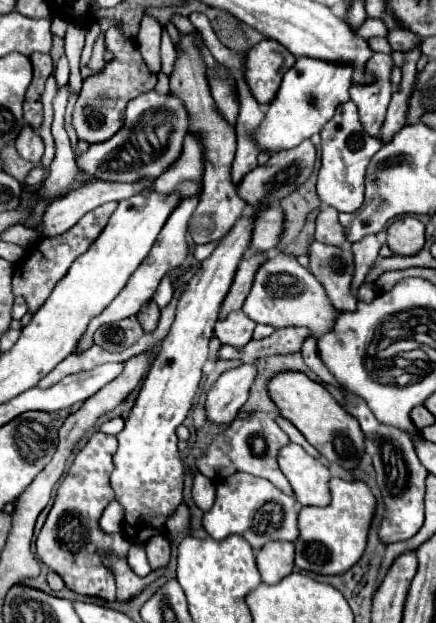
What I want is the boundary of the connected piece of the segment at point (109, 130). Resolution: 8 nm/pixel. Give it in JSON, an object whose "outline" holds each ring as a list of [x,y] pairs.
{"outline":[[[112,25],[104,35],[106,51],[112,53],[112,59],[106,61],[104,69],[96,75],[90,75],[82,83],[82,91],[76,99],[74,113],[72,113],[72,125],[80,139],[88,143],[100,143],[102,139],[110,139],[118,127],[122,127],[122,111],[126,109],[126,103],[134,97],[138,97],[142,91],[148,91],[156,85],[156,75],[148,69],[144,63],[136,39],[130,39],[124,35],[122,25]]]}

